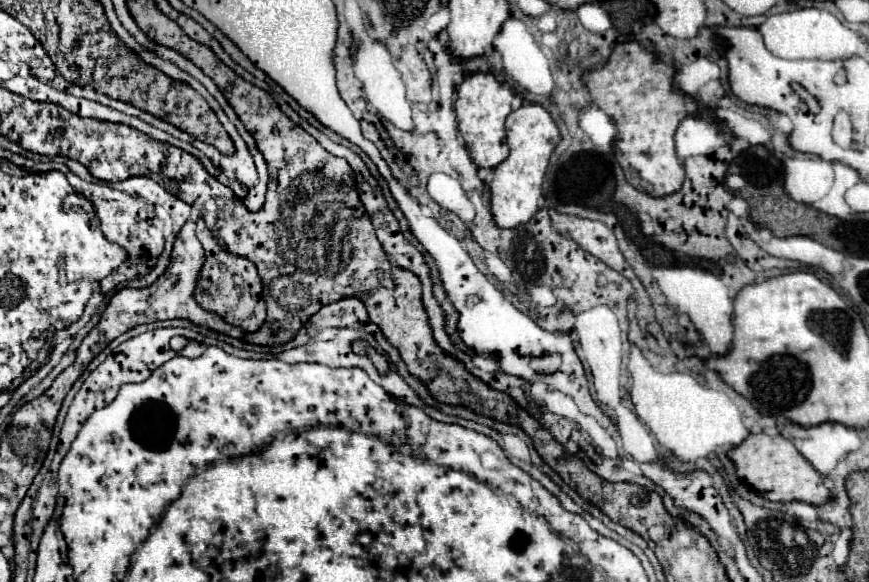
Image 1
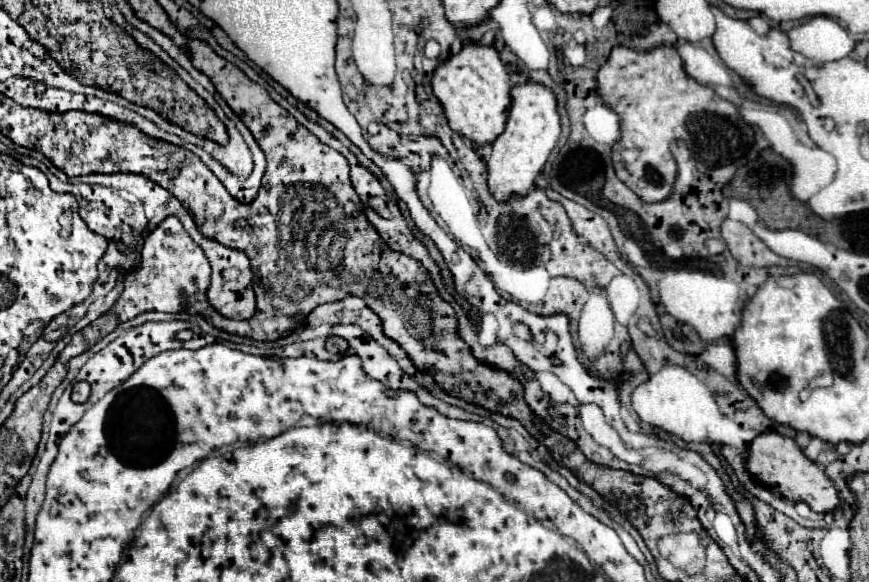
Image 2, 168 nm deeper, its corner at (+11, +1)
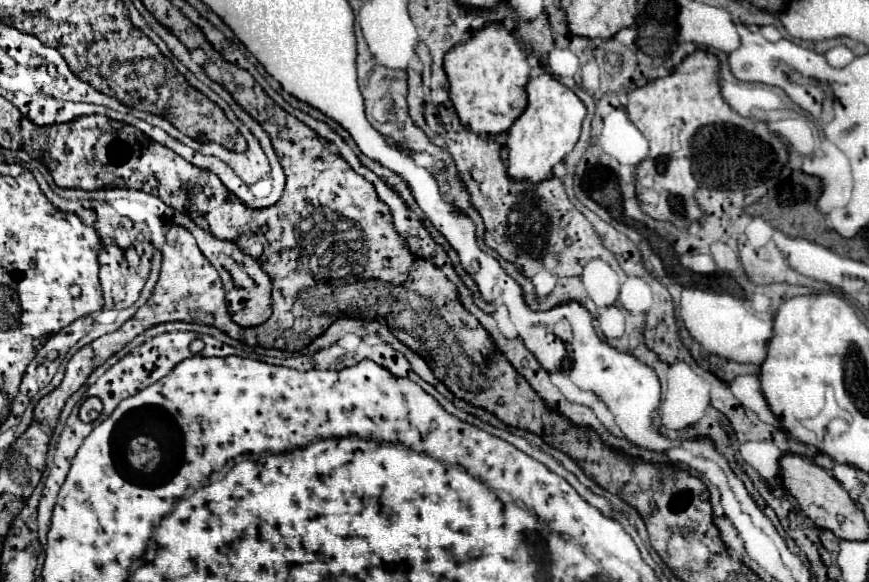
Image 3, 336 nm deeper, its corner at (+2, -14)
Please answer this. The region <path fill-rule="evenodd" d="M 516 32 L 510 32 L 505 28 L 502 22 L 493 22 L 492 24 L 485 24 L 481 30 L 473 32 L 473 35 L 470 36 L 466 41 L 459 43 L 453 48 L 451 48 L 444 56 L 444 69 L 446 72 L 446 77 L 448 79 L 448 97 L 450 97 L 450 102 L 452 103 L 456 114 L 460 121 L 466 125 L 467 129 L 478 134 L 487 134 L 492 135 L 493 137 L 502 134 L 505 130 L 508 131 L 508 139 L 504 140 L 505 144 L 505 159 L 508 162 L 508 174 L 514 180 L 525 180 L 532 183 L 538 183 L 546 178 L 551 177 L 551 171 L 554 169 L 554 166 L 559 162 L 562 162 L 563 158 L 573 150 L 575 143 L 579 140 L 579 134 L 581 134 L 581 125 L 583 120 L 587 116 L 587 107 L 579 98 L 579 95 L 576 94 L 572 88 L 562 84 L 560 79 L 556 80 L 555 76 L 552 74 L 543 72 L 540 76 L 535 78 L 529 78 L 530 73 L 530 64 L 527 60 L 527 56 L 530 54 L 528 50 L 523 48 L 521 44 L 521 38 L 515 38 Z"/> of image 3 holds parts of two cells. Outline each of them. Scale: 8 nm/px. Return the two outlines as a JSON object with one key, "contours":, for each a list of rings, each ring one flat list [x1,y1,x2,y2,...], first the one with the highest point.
{"contours":[[[502,22,485,24,481,30,473,32,466,41,451,48,444,56,444,69,448,79,448,97,460,121,467,129,478,134,502,134,514,124,515,120,525,111,528,103,527,84,529,83,530,64,528,50,523,48,521,38,515,38,516,32,510,32]],[[543,72,529,79,526,89,528,103,525,111,508,128,508,139,504,140,505,159,511,178,538,183,550,178,554,166,573,150,588,111,579,95,552,74]]]}

